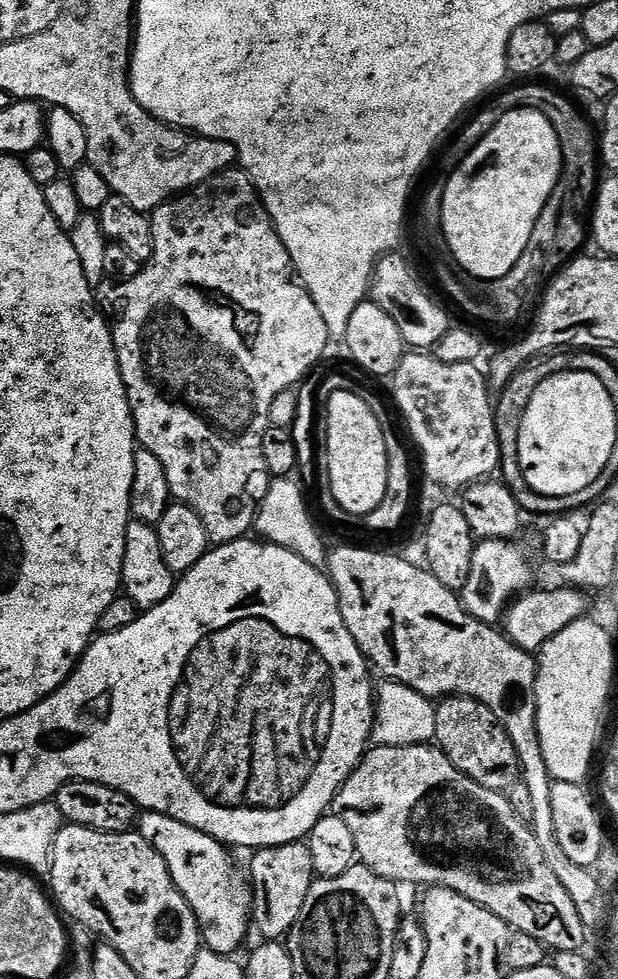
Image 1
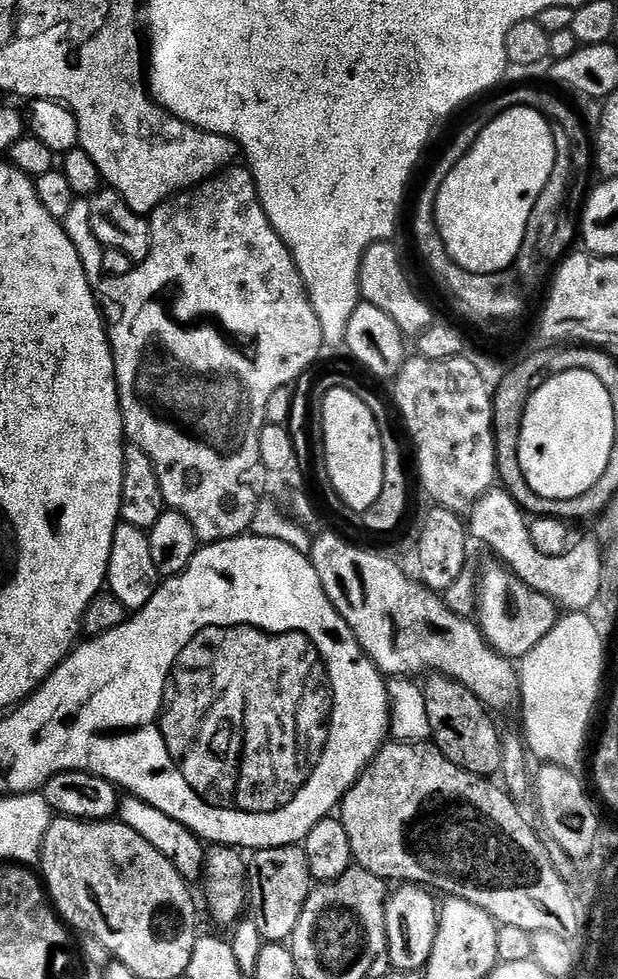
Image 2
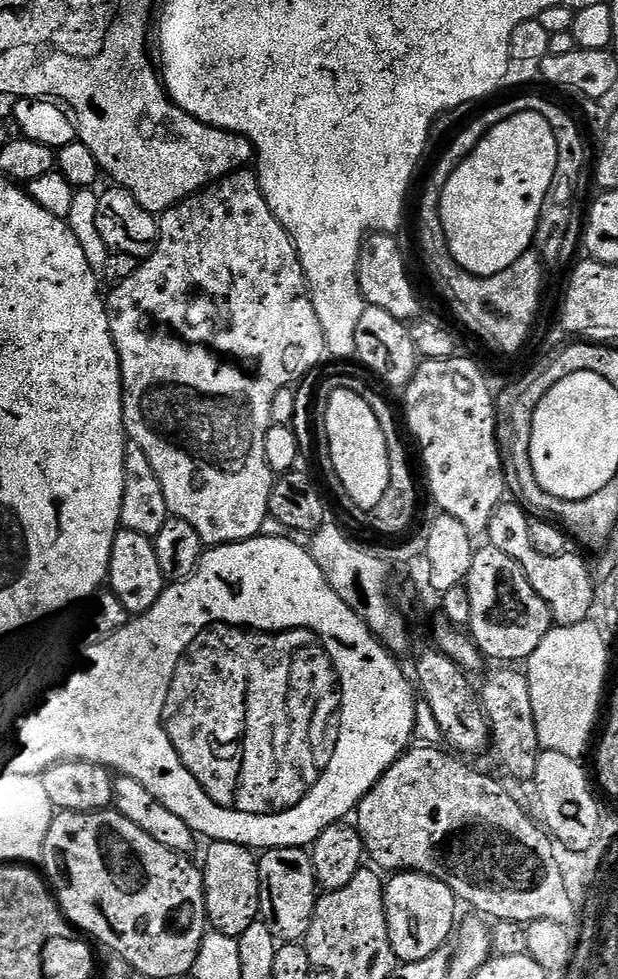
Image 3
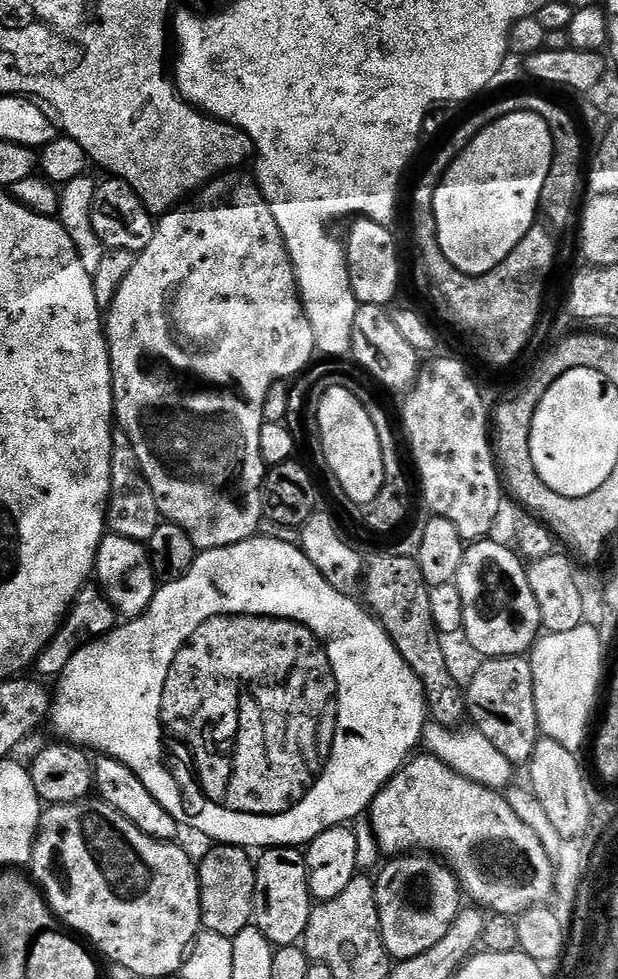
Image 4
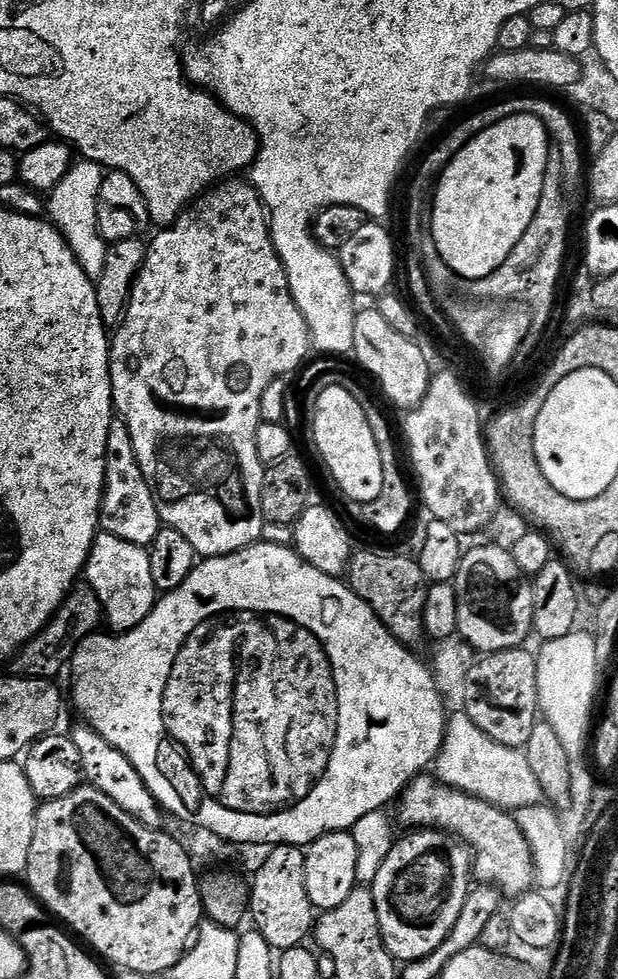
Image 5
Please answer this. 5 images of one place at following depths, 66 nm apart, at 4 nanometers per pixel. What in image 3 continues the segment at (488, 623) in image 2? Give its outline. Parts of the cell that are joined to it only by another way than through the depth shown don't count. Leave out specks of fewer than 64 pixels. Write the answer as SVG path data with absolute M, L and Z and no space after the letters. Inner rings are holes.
M486 544L483 545L484 548L480 549L480 547L473 553L471 566L468 570L468 575L465 579L464 587L468 591L468 632L472 637L472 640L475 642L477 648L481 652L481 655L485 659L492 659L496 661L492 661L498 664L516 664L519 662L527 661L529 657L532 656L534 650L538 648L538 644L541 642L542 638L549 632L549 630L554 626L554 621L552 618L552 609L546 606L546 602L543 602L540 595L534 590L532 586L530 586L530 582L522 573L522 568L518 566L516 562L508 554L502 552L502 550L498 550L497 547Z

